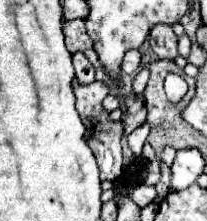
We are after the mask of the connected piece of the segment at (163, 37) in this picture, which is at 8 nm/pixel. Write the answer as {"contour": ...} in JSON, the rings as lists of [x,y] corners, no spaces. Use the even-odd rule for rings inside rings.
{"contour":[[[169,24],[155,26],[149,34],[149,44],[151,44],[151,50],[163,60],[175,60],[179,56],[177,34]]]}

